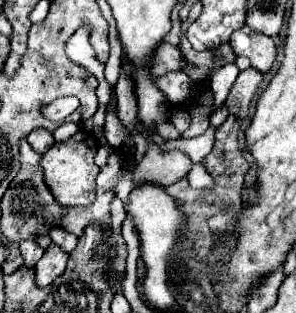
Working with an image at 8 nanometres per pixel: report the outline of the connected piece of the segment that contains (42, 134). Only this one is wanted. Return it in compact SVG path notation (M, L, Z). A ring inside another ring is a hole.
M34 129L30 135L28 135L28 143L32 145L32 149L36 153L46 153L52 145L54 145L54 137L48 129Z

